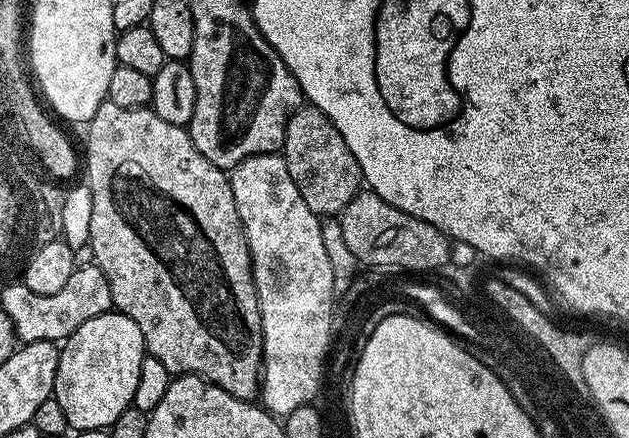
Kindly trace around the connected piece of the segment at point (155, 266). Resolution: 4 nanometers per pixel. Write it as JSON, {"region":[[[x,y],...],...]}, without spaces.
{"region":[[[104,102],[99,105],[99,109],[95,113],[95,117],[90,119],[87,124],[89,132],[85,135],[85,153],[83,149],[83,171],[89,174],[87,184],[91,191],[92,212],[90,237],[88,241],[88,250],[93,253],[93,262],[95,266],[103,273],[103,277],[107,277],[107,285],[111,285],[111,297],[113,298],[113,306],[121,314],[131,317],[131,321],[135,321],[135,325],[139,325],[139,333],[143,333],[145,338],[145,349],[148,354],[155,356],[162,365],[168,369],[170,376],[178,375],[200,375],[209,383],[214,383],[216,387],[222,387],[227,393],[231,393],[236,399],[244,399],[253,401],[258,398],[259,384],[263,378],[263,356],[261,354],[261,314],[259,313],[259,301],[257,300],[257,290],[255,289],[255,281],[253,280],[253,262],[249,256],[249,246],[245,240],[245,230],[241,228],[241,218],[235,209],[235,197],[231,193],[231,185],[229,184],[229,175],[222,168],[211,165],[211,161],[207,161],[207,157],[203,157],[203,153],[199,153],[199,149],[195,149],[195,145],[191,141],[188,130],[179,125],[171,125],[171,121],[163,121],[163,117],[159,117],[149,107],[136,107],[135,109],[125,109],[111,102]]]}

